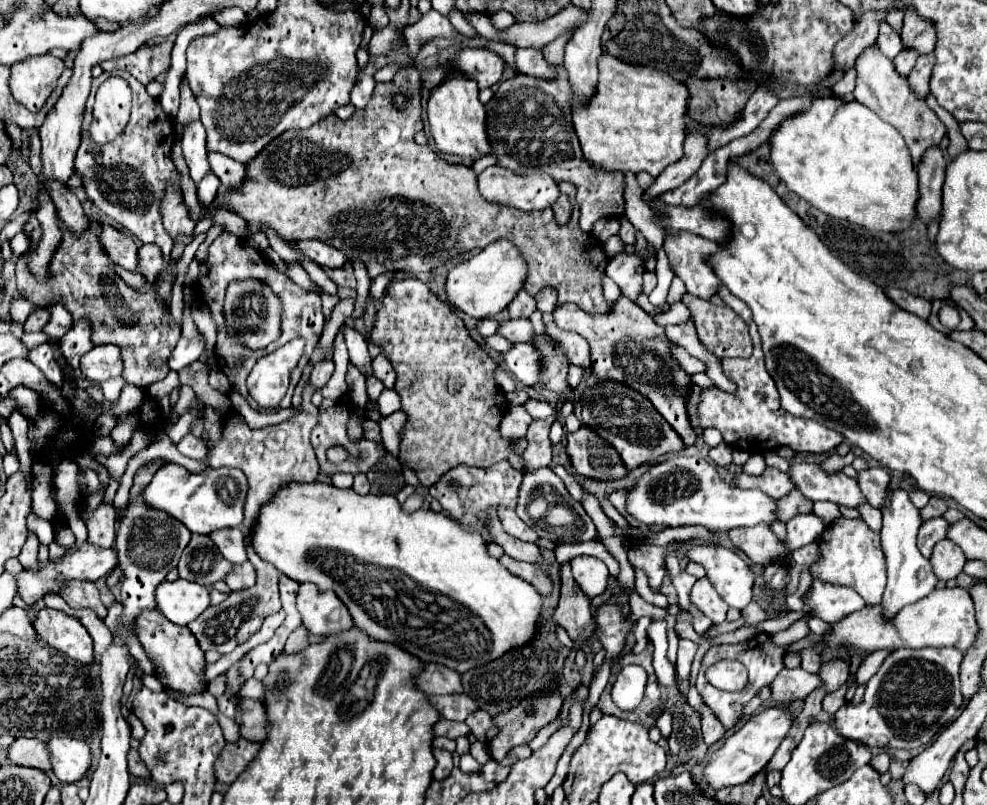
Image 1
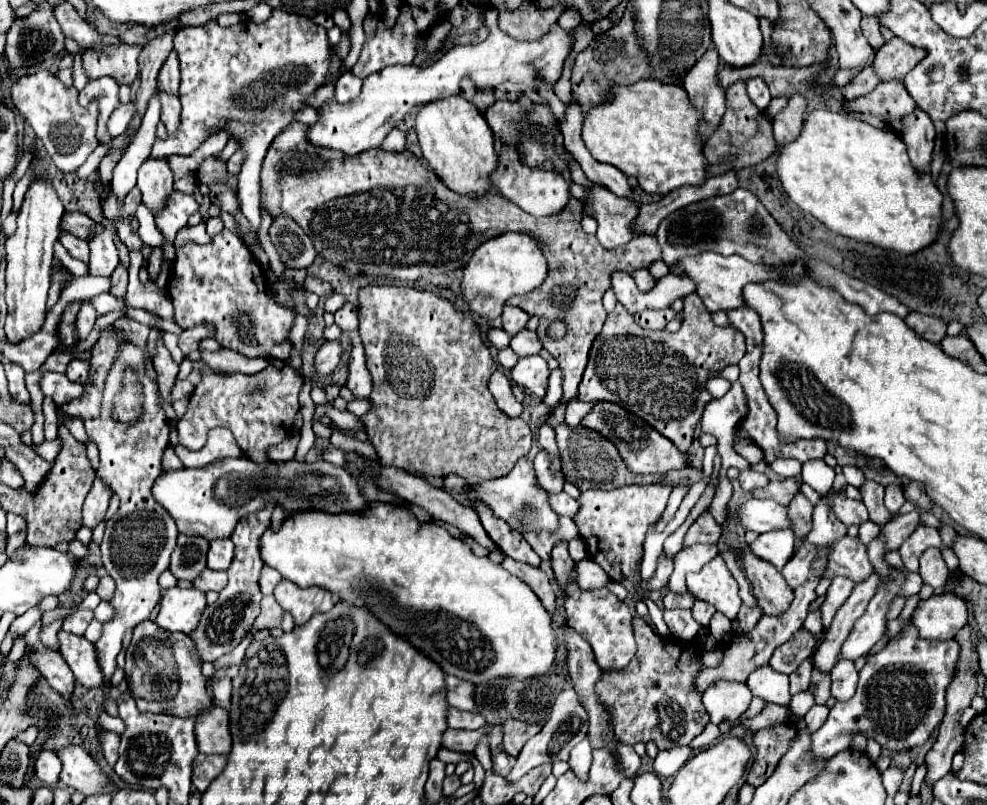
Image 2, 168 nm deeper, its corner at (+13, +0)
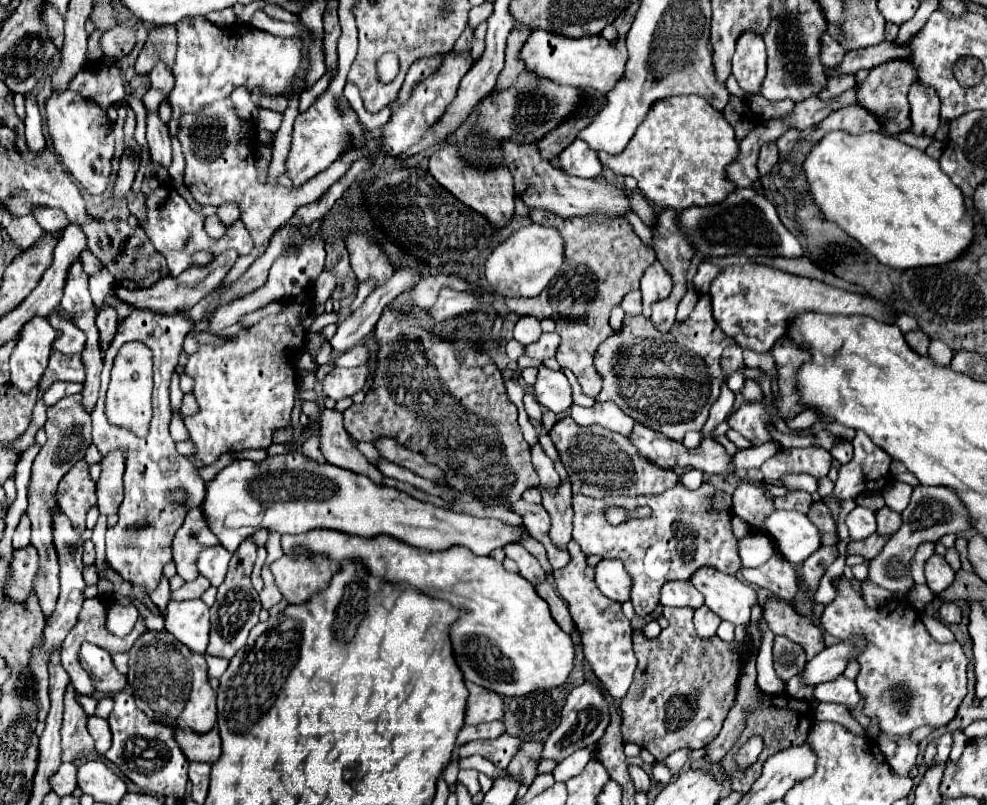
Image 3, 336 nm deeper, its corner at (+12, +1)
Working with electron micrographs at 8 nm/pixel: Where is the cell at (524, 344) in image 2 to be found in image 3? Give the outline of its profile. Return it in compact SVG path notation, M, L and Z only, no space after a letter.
M543 333L537 343L525 347L525 355L535 357L539 361L545 361L549 357L555 357L557 347L559 347L559 335L557 333Z

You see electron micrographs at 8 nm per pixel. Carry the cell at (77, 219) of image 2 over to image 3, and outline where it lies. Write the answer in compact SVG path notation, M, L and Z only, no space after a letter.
M47 207L47 209L35 209L33 215L35 215L37 223L39 223L45 231L49 231L49 233L63 231L63 229L69 225L67 215L65 215L61 209L51 209L51 207Z

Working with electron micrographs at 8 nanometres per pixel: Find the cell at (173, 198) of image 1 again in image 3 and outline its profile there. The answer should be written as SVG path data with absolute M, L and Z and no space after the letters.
M157 111L147 113L147 141L149 141L155 169L159 169L159 165L169 167L171 165L171 139L167 133L167 123L161 121Z

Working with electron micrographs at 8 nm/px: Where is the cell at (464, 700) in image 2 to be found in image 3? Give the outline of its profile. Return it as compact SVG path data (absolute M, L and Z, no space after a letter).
M467 681L469 689L469 705L467 705L467 725L479 725L479 723L491 723L491 721L503 721L505 709L503 709L503 697L487 691L475 683Z

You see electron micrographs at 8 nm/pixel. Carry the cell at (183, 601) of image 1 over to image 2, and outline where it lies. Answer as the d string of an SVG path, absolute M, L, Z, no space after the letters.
M168 588L160 598L160 612L156 616L156 624L170 632L190 634L206 606L206 596L202 590L184 590L184 588Z

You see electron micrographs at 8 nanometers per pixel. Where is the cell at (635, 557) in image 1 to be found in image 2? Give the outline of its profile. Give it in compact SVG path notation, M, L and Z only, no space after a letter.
M704 512L686 532L682 548L690 548L694 544L716 544L716 540L720 538L722 528L718 526L718 522L712 518L710 512Z

